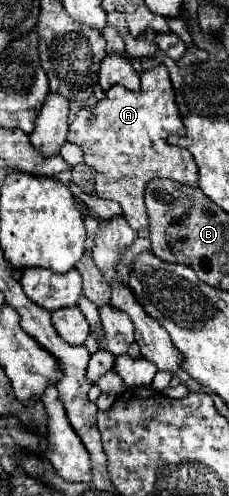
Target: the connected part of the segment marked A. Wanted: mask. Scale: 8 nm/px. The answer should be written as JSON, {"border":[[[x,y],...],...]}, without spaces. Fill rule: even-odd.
{"border":[[[159,64],[151,70],[141,70],[141,88],[137,92],[115,84],[105,92],[103,100],[83,106],[71,122],[67,138],[83,148],[85,164],[95,170],[97,196],[121,204],[131,228],[143,230],[149,228],[143,204],[143,192],[149,180],[165,176],[197,186],[197,164],[185,148],[167,142],[171,134],[185,134],[185,126],[179,118],[169,72]]]}

